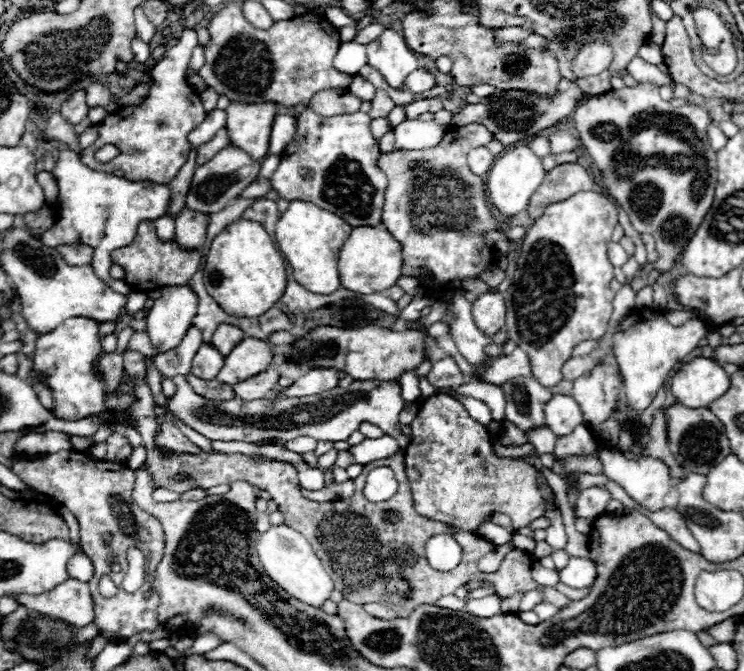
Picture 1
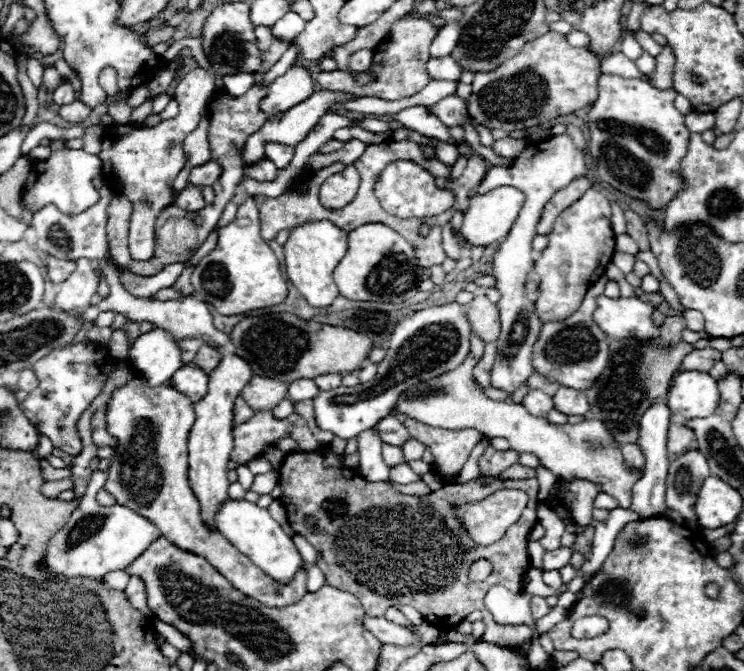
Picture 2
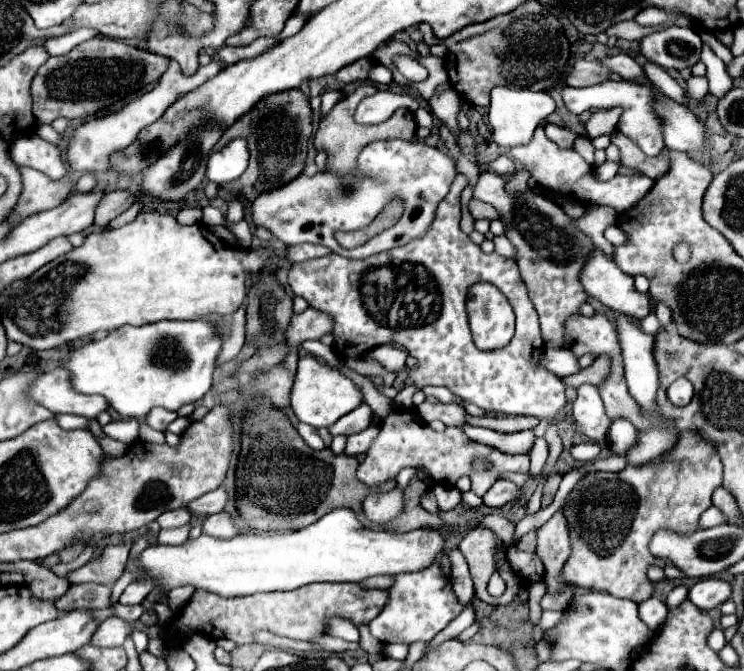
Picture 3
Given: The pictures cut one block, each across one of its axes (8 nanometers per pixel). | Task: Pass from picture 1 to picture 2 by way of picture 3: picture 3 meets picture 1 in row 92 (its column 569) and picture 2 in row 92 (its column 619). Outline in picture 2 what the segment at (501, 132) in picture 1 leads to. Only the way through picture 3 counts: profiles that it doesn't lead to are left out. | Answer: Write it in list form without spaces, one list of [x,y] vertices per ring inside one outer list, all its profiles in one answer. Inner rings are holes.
[[[548,32],[528,42],[512,60],[506,60],[494,72],[486,72],[486,74],[478,72],[472,82],[468,112],[478,124],[484,124],[486,128],[500,128],[504,132],[542,126],[562,114],[572,114],[578,108],[592,104],[598,96],[598,88],[596,88],[598,76],[600,76],[600,64],[596,56],[592,56],[586,48],[572,48],[564,36],[556,32]]]

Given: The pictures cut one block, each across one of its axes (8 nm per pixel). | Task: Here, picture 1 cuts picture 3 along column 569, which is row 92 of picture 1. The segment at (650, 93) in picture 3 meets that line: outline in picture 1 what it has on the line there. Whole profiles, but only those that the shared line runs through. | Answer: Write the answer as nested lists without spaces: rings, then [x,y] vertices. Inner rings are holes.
[[[94,82],[88,86],[86,90],[86,104],[92,106],[104,106],[108,112],[116,112],[118,110],[118,102],[112,100],[112,94],[108,92],[108,88],[102,82]]]

